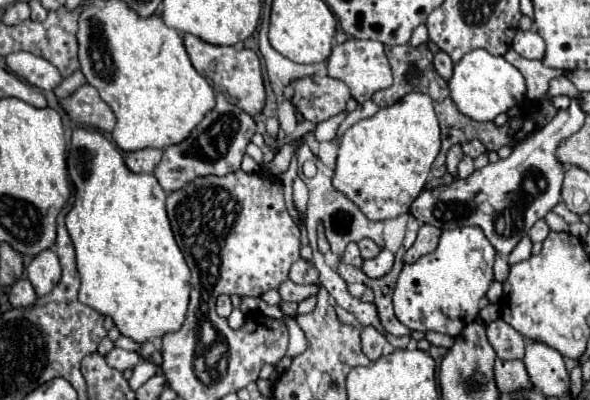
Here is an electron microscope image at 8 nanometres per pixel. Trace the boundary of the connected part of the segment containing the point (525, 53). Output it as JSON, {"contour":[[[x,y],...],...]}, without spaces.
{"contour":[[[517,31],[513,39],[513,49],[527,59],[543,59],[545,41],[535,31]]]}

